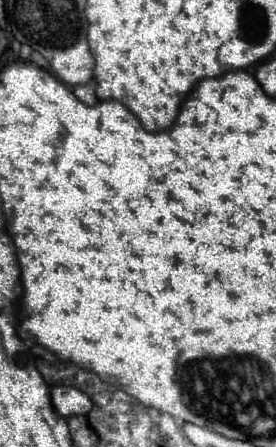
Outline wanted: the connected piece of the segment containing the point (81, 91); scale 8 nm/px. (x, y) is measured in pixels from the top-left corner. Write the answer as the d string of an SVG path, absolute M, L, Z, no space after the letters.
M89 80L87 84L81 84L81 86L75 86L73 88L73 94L85 102L85 104L97 104L97 96L95 96L95 88L97 88L97 82L95 80Z

